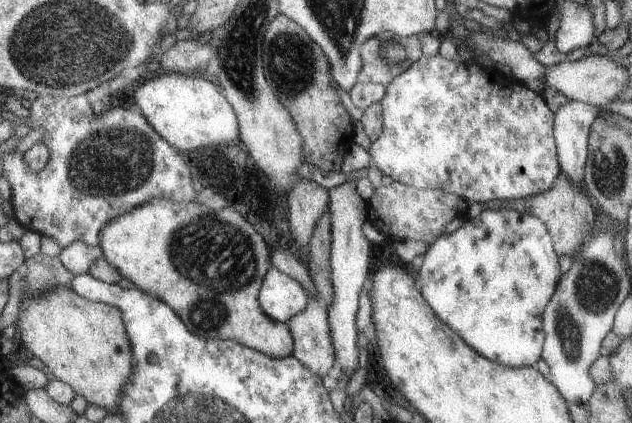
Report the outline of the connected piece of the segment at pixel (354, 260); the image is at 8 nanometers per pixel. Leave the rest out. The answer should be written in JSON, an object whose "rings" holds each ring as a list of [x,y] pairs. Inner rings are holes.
{"rings":[[[349,179],[337,187],[328,190],[331,213],[331,287],[333,287],[333,299],[328,306],[328,320],[331,330],[331,341],[335,350],[338,365],[341,365],[342,373],[351,379],[353,373],[359,369],[359,348],[357,347],[356,316],[359,309],[359,293],[363,289],[369,263],[371,263],[371,241],[365,238],[361,227],[367,221],[367,202],[361,199],[357,191],[358,179]]]}

